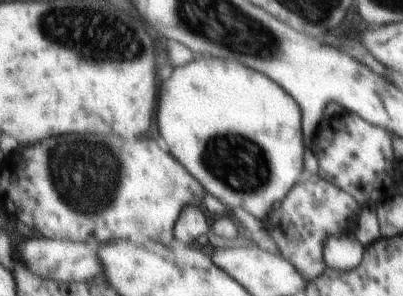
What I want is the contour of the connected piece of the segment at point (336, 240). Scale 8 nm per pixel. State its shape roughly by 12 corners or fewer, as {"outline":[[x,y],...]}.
{"outline":[[351,234],[323,243],[323,265],[355,269],[364,248]]}

